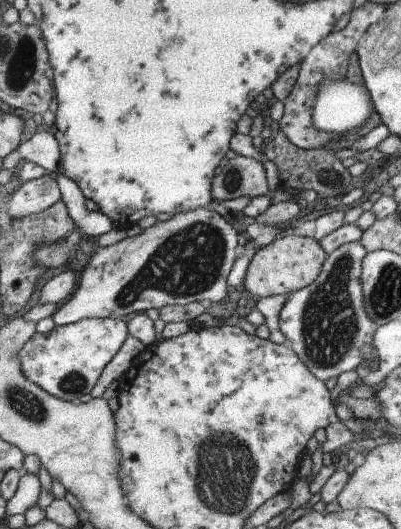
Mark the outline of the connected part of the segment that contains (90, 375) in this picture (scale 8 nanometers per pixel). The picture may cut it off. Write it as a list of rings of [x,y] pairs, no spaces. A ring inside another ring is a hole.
[[[84,318],[65,326],[56,325],[47,334],[36,333],[21,351],[25,376],[60,399],[79,403],[88,398],[104,367],[120,351],[129,334],[124,319]]]

